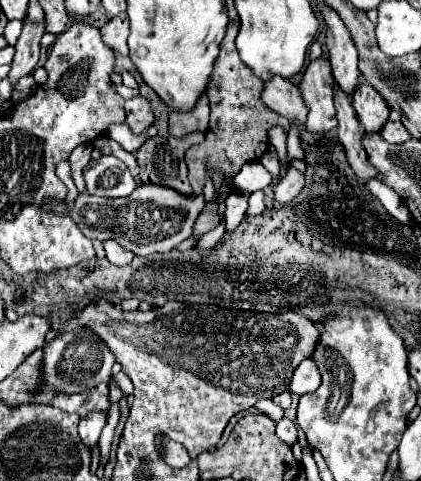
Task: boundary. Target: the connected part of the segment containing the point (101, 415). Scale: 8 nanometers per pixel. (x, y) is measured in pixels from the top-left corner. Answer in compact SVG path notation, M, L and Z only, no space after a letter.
M89 411L79 421L79 435L87 447L93 447L99 441L105 423L107 423L107 411Z

